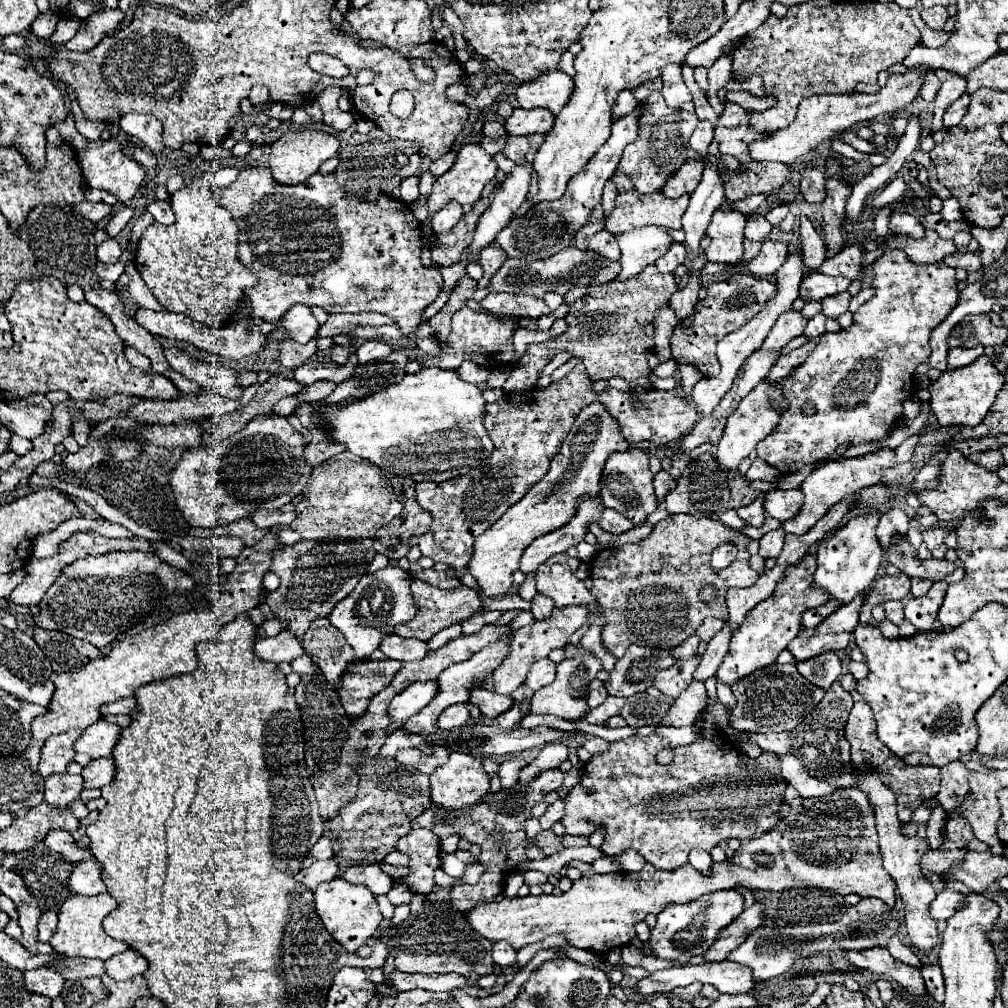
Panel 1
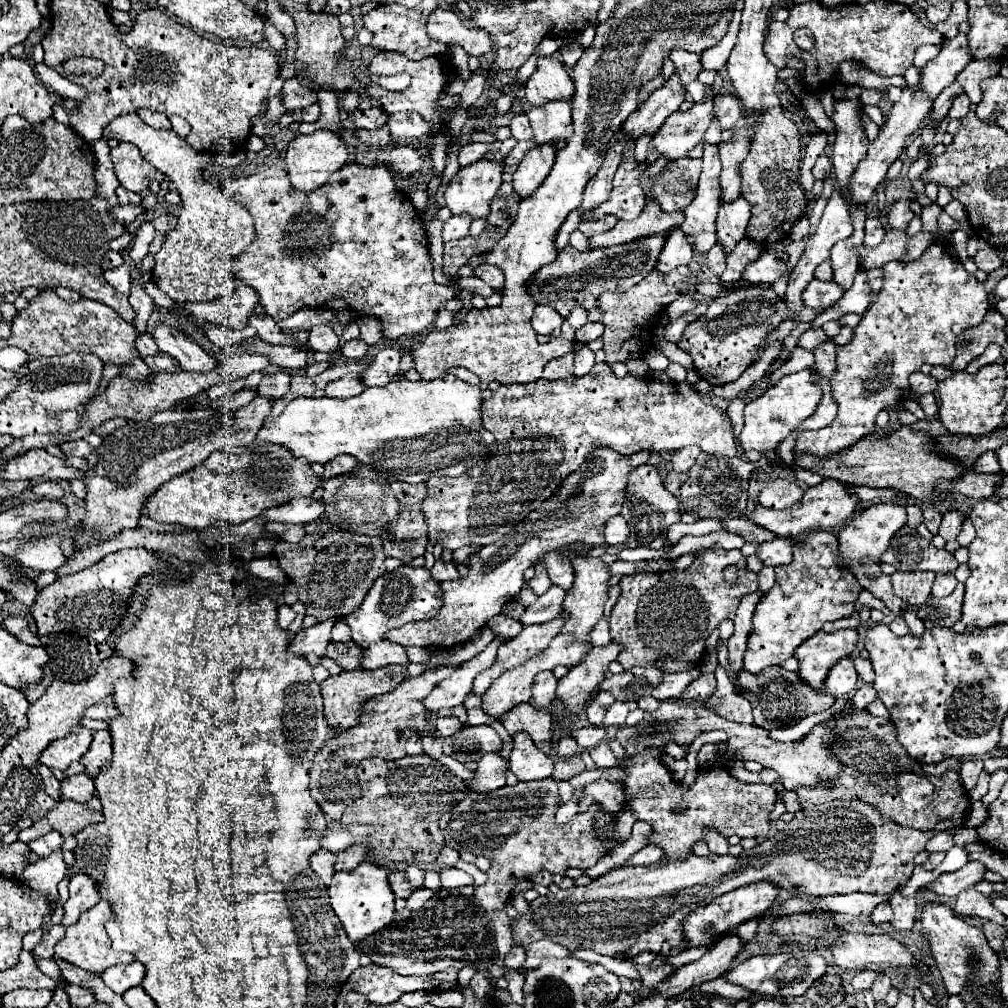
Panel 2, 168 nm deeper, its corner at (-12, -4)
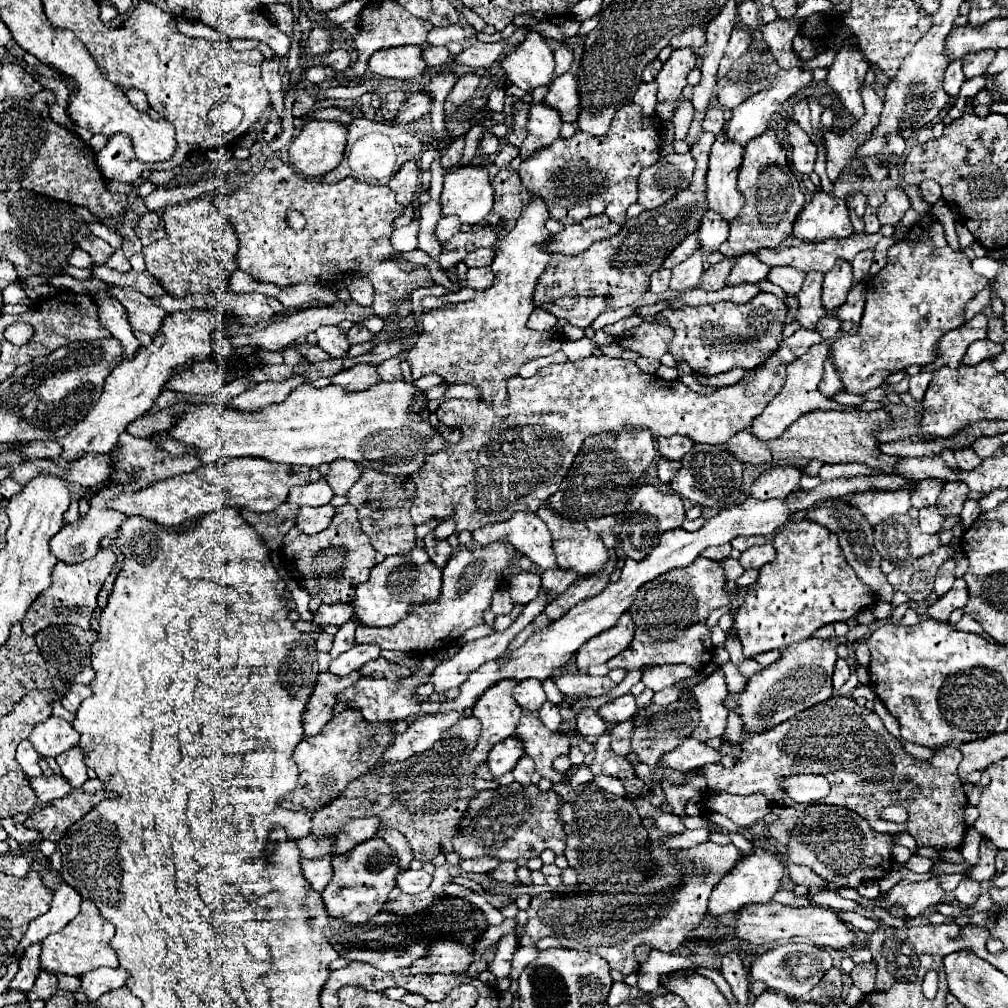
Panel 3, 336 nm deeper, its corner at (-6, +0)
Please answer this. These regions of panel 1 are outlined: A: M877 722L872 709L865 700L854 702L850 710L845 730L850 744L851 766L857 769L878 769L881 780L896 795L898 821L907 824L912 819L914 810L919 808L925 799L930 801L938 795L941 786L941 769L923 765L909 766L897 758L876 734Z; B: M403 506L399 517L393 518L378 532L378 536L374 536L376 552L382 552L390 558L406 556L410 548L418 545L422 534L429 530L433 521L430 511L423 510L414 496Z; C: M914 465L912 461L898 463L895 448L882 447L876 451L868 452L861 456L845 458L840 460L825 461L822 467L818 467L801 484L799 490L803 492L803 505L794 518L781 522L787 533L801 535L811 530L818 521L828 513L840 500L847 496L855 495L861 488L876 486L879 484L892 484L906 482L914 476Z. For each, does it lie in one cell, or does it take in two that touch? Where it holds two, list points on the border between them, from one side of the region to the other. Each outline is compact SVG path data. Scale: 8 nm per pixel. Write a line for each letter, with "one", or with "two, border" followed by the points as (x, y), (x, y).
A: one
B: one
C: one

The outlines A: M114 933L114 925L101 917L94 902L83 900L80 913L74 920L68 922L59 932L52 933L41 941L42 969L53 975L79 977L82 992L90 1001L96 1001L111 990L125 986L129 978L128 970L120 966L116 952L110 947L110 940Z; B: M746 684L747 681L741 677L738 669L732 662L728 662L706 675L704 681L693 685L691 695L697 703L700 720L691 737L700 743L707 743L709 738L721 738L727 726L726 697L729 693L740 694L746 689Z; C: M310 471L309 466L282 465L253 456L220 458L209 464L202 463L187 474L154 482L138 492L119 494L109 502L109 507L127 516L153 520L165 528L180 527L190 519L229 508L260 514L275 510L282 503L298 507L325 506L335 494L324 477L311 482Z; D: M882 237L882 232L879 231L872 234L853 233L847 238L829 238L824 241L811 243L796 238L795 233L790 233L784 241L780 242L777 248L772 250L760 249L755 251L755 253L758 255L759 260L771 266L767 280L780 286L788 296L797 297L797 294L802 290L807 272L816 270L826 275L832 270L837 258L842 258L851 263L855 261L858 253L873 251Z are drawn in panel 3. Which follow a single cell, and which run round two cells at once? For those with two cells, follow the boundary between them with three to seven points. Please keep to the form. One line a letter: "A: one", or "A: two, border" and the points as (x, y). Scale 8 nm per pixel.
A: two, border (120, 966), (95, 967), (85, 971), (79, 977)
B: two, border (721, 666), (725, 680), (728, 693)
C: two, border (310, 482), (303, 485), (295, 485), (288, 492), (285, 502)
D: two, border (771, 267), (791, 266), (801, 269), (806, 273)

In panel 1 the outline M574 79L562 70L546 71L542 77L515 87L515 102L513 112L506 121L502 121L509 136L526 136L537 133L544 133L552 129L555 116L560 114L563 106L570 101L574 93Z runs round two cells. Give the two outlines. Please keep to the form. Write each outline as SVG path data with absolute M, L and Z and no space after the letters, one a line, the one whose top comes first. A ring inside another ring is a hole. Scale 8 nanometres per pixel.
M562 70L546 71L542 77L515 87L515 102L526 110L546 109L558 116L574 93L574 79Z
M514 106L511 116L502 121L509 136L526 136L537 133L544 133L552 129L555 116L549 110L538 108L526 110Z

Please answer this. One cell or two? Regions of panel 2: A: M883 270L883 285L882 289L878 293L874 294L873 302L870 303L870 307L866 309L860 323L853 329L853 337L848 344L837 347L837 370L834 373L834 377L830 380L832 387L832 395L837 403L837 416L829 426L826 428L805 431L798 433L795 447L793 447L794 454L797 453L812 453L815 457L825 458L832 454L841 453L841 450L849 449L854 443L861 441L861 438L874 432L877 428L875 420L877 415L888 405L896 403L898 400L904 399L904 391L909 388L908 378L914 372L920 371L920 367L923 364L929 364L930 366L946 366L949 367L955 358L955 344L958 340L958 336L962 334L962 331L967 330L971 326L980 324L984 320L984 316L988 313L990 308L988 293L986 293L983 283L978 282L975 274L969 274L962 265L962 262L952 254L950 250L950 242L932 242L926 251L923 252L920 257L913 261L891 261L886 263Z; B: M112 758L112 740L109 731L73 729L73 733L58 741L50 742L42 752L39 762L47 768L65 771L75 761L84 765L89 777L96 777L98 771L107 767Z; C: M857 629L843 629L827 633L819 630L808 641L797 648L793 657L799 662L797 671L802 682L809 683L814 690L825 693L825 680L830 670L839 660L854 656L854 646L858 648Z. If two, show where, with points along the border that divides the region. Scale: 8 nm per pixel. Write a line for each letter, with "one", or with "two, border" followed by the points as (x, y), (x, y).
A: one
B: two, border (93, 732), (88, 748), (78, 760)
C: one

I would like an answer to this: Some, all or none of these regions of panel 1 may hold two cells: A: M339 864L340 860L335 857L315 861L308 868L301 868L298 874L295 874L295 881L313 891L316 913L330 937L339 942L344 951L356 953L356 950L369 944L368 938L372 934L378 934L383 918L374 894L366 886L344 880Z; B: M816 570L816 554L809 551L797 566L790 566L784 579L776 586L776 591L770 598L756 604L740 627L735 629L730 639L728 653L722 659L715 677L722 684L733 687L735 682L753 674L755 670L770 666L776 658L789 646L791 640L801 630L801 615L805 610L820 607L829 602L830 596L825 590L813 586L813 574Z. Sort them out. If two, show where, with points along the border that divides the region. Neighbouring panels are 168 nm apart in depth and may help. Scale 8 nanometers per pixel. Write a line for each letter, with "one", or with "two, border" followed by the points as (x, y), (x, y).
A: two, border (340, 875), (338, 874), (332, 879), (322, 882), (312, 890)
B: one

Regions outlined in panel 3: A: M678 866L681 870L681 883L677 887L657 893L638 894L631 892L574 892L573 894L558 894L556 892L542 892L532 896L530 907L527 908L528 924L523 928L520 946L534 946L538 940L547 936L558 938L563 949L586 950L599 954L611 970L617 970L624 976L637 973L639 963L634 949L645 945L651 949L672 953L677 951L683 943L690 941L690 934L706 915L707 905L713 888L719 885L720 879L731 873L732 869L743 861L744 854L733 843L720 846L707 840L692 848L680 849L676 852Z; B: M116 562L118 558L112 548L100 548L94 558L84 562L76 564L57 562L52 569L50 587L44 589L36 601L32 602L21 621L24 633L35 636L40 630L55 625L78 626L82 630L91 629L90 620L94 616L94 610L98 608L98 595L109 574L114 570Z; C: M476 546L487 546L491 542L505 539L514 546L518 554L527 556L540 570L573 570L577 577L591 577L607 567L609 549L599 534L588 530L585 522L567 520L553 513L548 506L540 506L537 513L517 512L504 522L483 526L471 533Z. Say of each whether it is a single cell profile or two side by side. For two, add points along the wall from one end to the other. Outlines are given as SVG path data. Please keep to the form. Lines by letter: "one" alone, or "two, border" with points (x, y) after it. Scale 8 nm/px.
A: one
B: one
C: two, border (537, 513), (549, 530), (552, 541), (551, 546), (555, 553), (557, 566)

